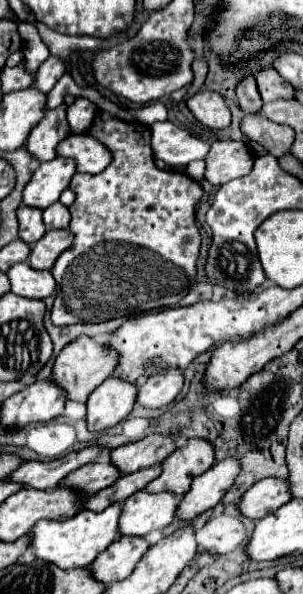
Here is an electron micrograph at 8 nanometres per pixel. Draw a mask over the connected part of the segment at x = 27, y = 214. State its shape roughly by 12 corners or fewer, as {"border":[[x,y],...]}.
{"border":[[19,206],[19,240],[29,246],[47,232],[41,210]]}

